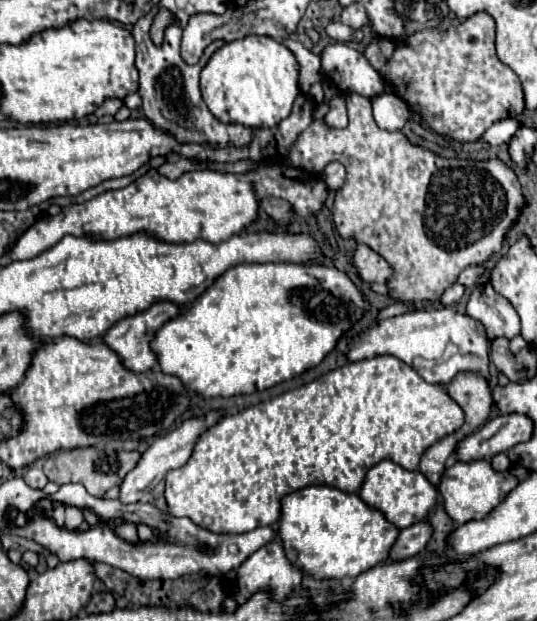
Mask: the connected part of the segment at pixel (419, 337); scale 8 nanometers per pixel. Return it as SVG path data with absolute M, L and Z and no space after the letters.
M450 308L440 310L414 310L388 320L382 320L376 328L354 338L348 358L364 360L374 356L396 356L398 360L412 366L424 380L436 384L448 384L460 372L476 372L490 380L490 338L482 322L460 314Z

